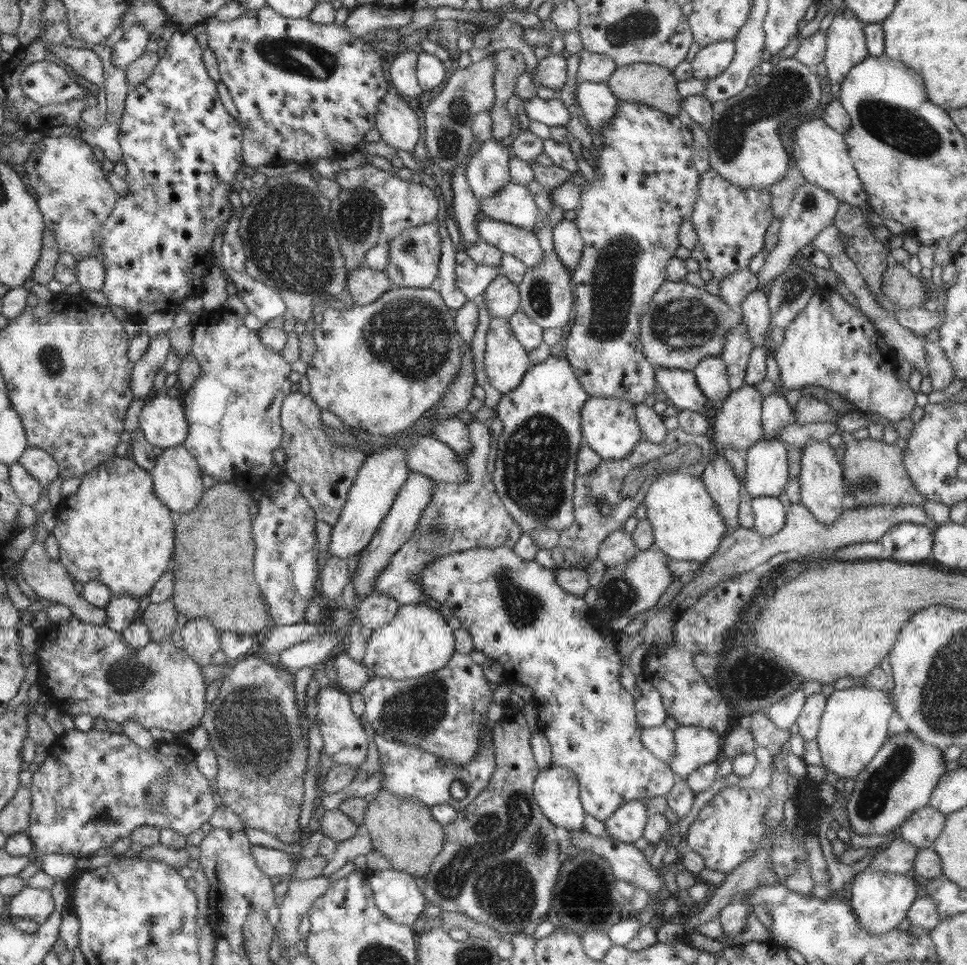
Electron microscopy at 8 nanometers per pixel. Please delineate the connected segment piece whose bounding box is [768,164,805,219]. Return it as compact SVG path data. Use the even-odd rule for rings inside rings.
M791 164L790 170L786 172L786 176L779 182L771 184L771 187L768 188L768 194L772 198L771 204L774 217L781 219L787 215L796 190L804 182L804 176L802 176L794 164Z

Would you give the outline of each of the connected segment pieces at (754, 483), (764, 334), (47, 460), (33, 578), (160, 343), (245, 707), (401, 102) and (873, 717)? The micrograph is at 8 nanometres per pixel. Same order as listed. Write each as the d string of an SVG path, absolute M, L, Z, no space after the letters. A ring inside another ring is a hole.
M785 439L760 440L750 446L745 458L745 489L752 498L777 498L787 485L789 464Z
M754 289L740 306L740 316L747 326L747 335L754 347L767 345L770 331L770 310L765 289Z
M27 447L17 462L24 466L26 472L33 476L42 487L48 487L60 475L55 459L48 452L37 447Z
M44 540L34 543L25 552L21 564L23 576L26 584L34 590L34 592L45 599L47 603L64 604L71 610L72 616L86 624L102 624L107 619L105 608L98 608L90 604L81 594L78 594L76 582L67 574L67 570L58 560L48 558L44 545Z
M167 332L150 341L148 350L135 362L132 369L131 389L134 399L147 400L153 395L156 373L162 370L169 351L172 350Z
M255 653L231 663L225 673L218 696L205 709L201 720L201 726L208 732L208 746L217 754L219 769L215 779L222 804L241 817L246 828L268 832L286 844L302 841L306 831L301 830L298 820L305 794L308 740L302 737L300 729L294 673L272 665L268 658Z
M391 87L379 104L375 128L384 142L407 158L421 136L418 116L407 101L395 94Z
M867 687L835 690L828 696L820 730L811 746L814 759L838 777L855 779L890 736L889 721L896 713L892 692Z

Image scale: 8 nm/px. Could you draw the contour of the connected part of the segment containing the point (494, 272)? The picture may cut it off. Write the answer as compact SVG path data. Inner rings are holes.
M458 251L455 256L455 283L467 301L480 298L486 287L500 274L499 266L486 266L471 262L465 252Z

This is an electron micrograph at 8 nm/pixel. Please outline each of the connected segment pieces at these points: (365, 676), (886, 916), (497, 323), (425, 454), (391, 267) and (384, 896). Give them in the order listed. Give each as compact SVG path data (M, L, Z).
M343 653L332 662L333 686L342 693L361 693L364 686L370 681L369 672L362 661L353 660L349 655Z
M869 866L860 871L854 877L849 903L857 921L862 924L862 929L872 935L884 935L884 933L896 929L900 922L907 918L907 910L918 896L917 880L916 875L911 872L905 874L878 872L871 870Z
M491 317L484 355L488 382L505 394L520 384L530 366L529 352L514 336L509 321Z
M428 435L405 452L405 463L411 472L419 472L434 481L465 483L467 466L462 457L446 444Z
M436 223L406 228L406 232L388 244L389 259L384 271L395 288L428 288L433 285L441 255L441 239Z
M390 868L370 873L368 883L378 910L397 924L418 927L428 903L413 876Z

